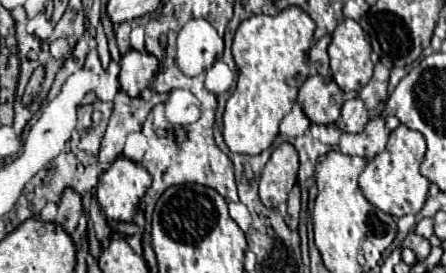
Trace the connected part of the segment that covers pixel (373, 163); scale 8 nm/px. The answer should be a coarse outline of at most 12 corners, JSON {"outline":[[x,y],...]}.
{"outline":[[398,125],[358,185],[380,211],[418,213],[426,141]]}

